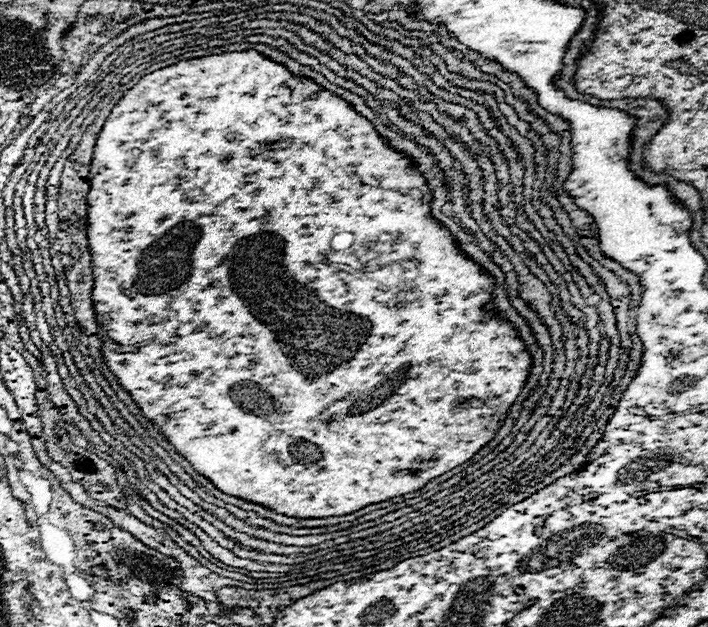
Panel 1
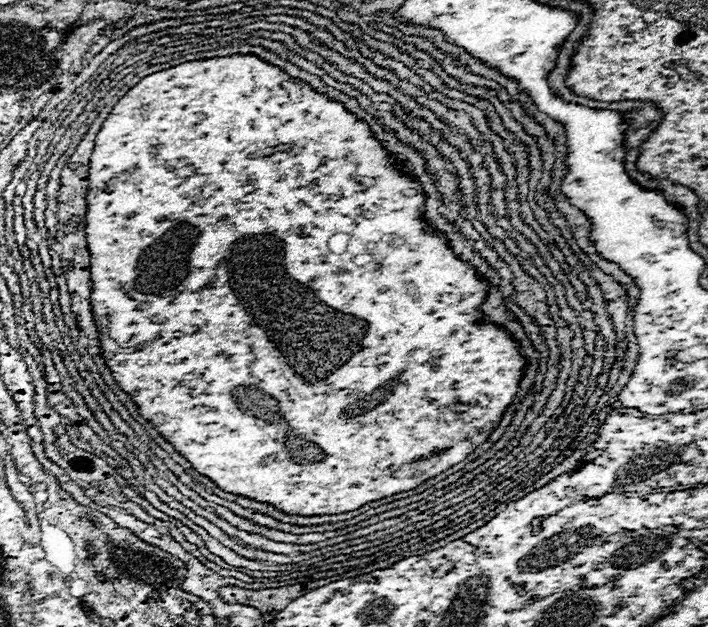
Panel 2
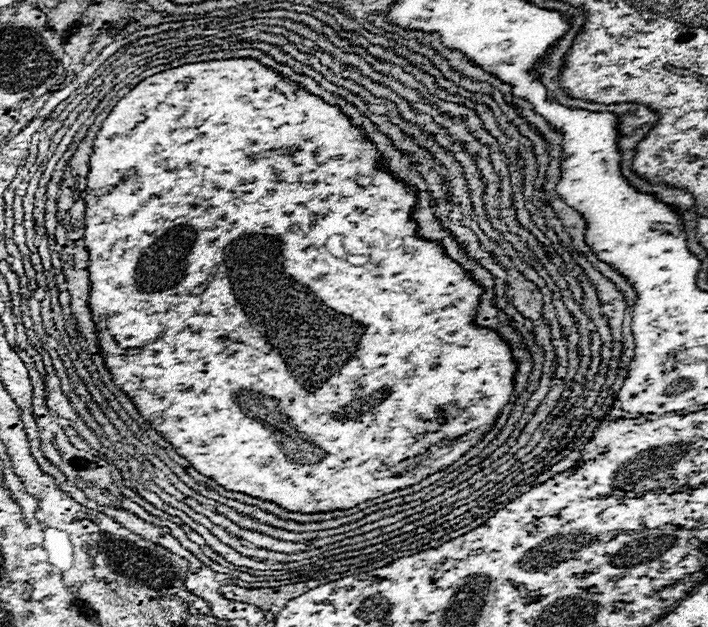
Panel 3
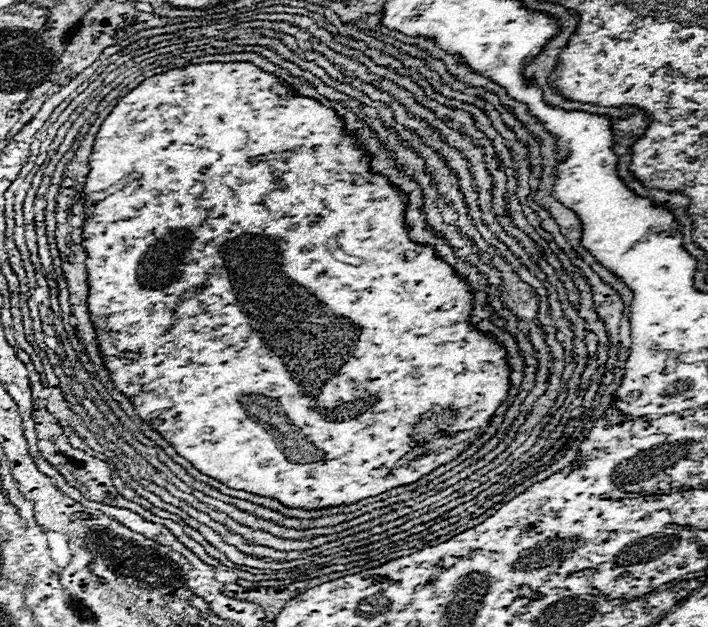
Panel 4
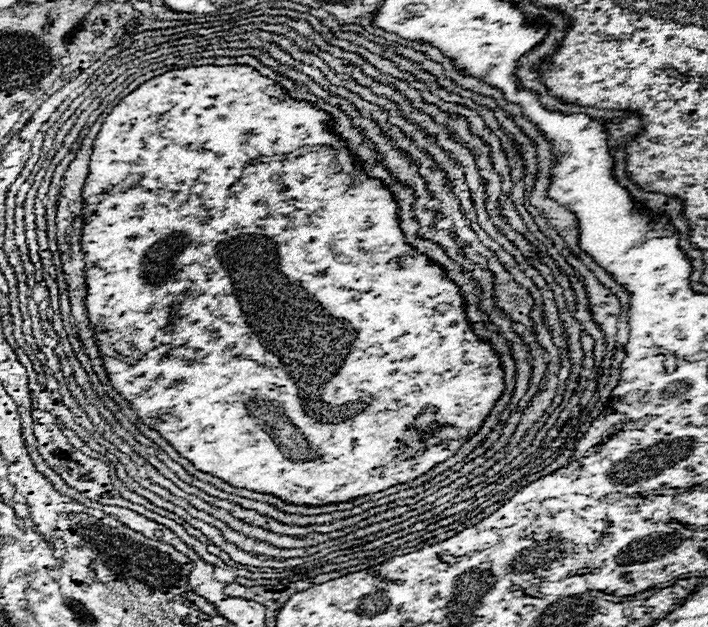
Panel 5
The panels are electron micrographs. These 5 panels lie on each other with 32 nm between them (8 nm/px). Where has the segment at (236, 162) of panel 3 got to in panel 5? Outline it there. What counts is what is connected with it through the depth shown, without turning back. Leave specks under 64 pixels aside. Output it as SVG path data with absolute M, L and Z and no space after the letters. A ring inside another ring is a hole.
M192 66L192 68L186 68L186 70L172 70L172 72L156 76L152 80L144 82L142 86L138 86L132 94L128 94L108 114L108 118L102 124L102 130L98 132L98 138L94 142L94 152L92 152L92 158L90 158L90 174L88 174L84 190L82 190L82 200L84 200L84 208L82 208L82 212L84 212L82 248L84 248L84 254L86 254L86 288L88 288L86 314L90 318L90 326L94 330L94 338L96 338L96 344L100 348L100 356L104 360L104 368L108 372L108 378L110 378L110 384L114 386L114 390L124 400L130 402L130 408L136 412L136 416L144 424L148 424L164 440L168 440L176 448L176 452L180 452L180 456L188 458L198 470L214 474L214 476L230 482L232 486L240 486L240 488L248 488L248 490L256 490L256 492L264 492L264 494L274 494L274 496L280 496L282 500L292 502L292 504L314 504L314 506L322 506L322 504L330 504L330 502L346 502L346 500L354 500L354 498L364 496L364 494L386 490L386 488L390 488L394 484L400 484L400 482L410 482L416 476L430 470L434 464L444 462L480 428L482 420L488 416L494 402L500 398L500 394L504 390L504 376L502 376L500 360L494 354L492 346L480 342L474 336L474 332L470 330L470 326L466 322L466 312L464 312L464 304L462 304L462 296L460 296L458 286L452 280L446 280L442 268L430 264L424 256L414 254L414 250L404 242L404 236L402 236L402 232L398 228L398 220L396 220L396 208L398 206L396 206L392 194L380 184L380 180L370 180L358 166L354 166L354 156L346 150L344 142L338 140L330 130L326 130L328 118L330 116L326 112L314 108L312 104L296 102L296 100L288 98L284 94L284 90L274 84L274 80L268 80L268 78L260 76L256 70L252 70L248 66ZM296 130L302 130L302 136L304 136L302 146L298 148L296 156L286 158L282 162L248 164L250 160L260 158L260 156L284 156L284 152L272 152L272 150L286 150L284 146L288 142L284 140L282 134L296 134ZM338 254L348 256L348 258L356 258L356 260L352 260L348 264L342 264L342 262L336 260Z

